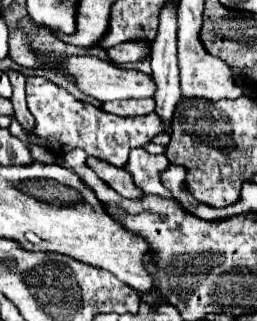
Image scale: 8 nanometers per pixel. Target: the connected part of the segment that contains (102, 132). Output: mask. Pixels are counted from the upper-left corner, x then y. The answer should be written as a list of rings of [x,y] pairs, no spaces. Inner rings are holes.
[[[27,77],[27,101],[29,111],[35,117],[33,135],[41,141],[49,141],[49,151],[55,157],[79,147],[91,157],[123,167],[129,157],[129,149],[145,147],[153,141],[153,137],[163,133],[163,121],[155,113],[141,117],[119,117],[113,113],[105,113],[91,103],[75,99],[69,91],[45,77]]]

